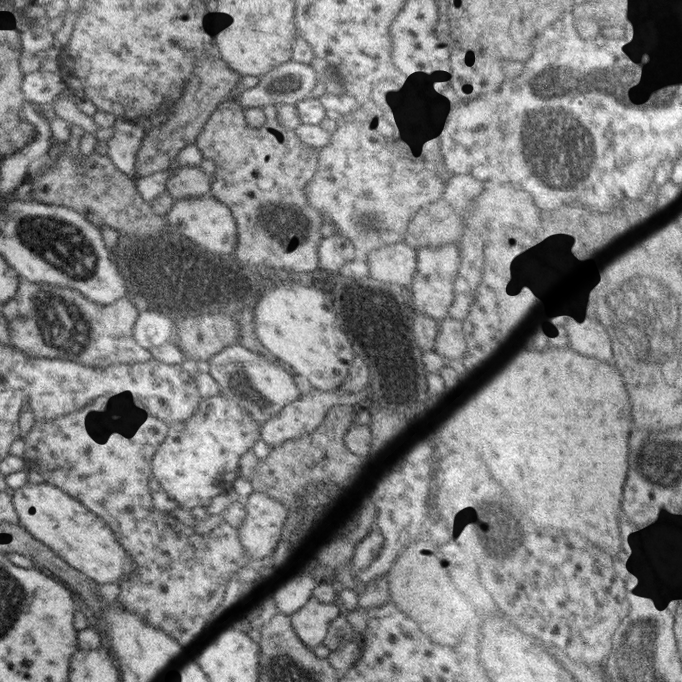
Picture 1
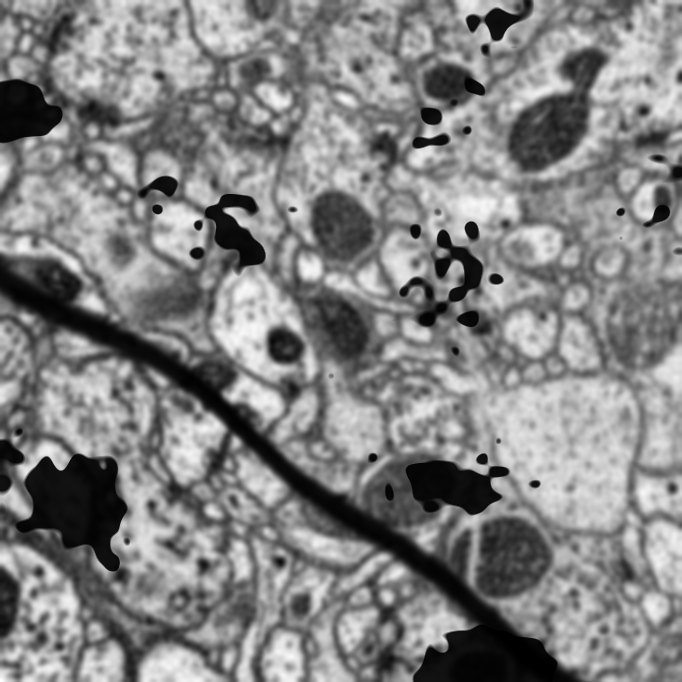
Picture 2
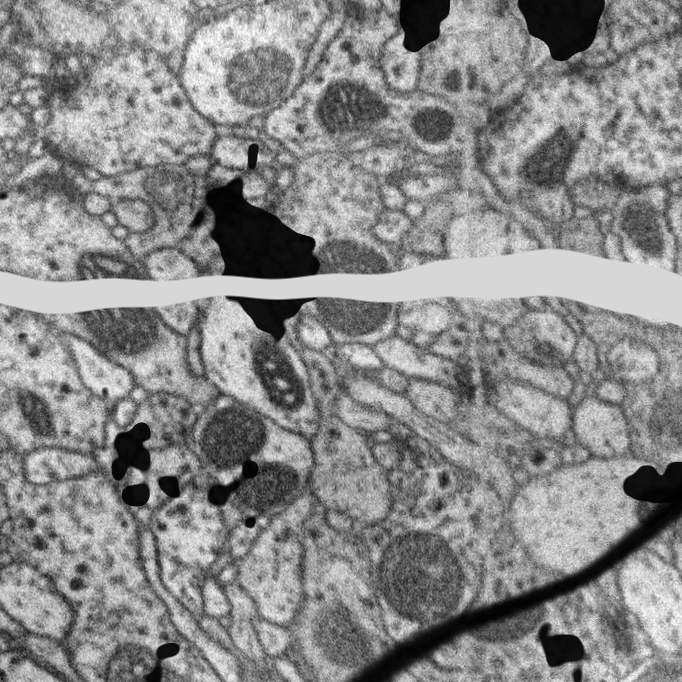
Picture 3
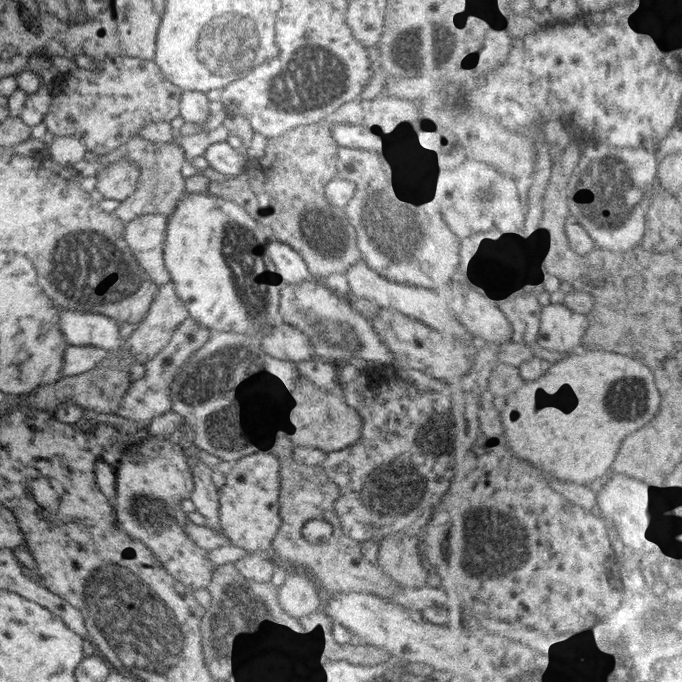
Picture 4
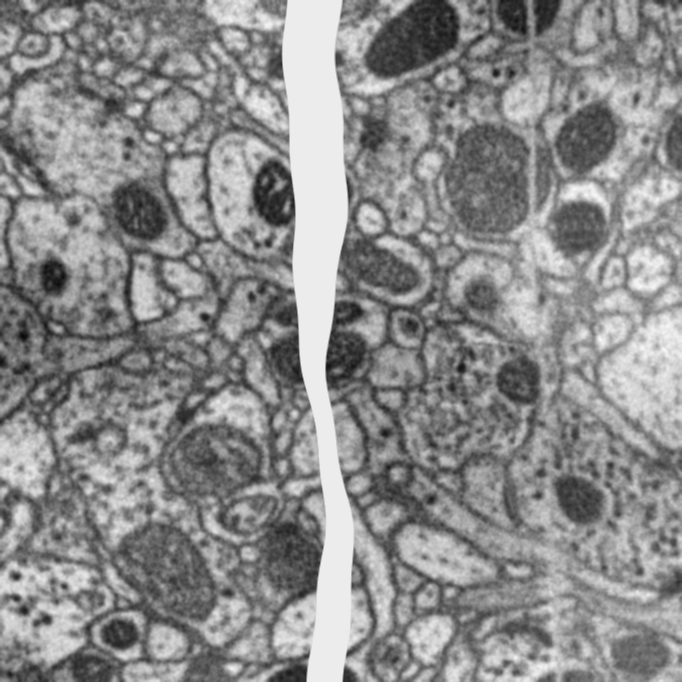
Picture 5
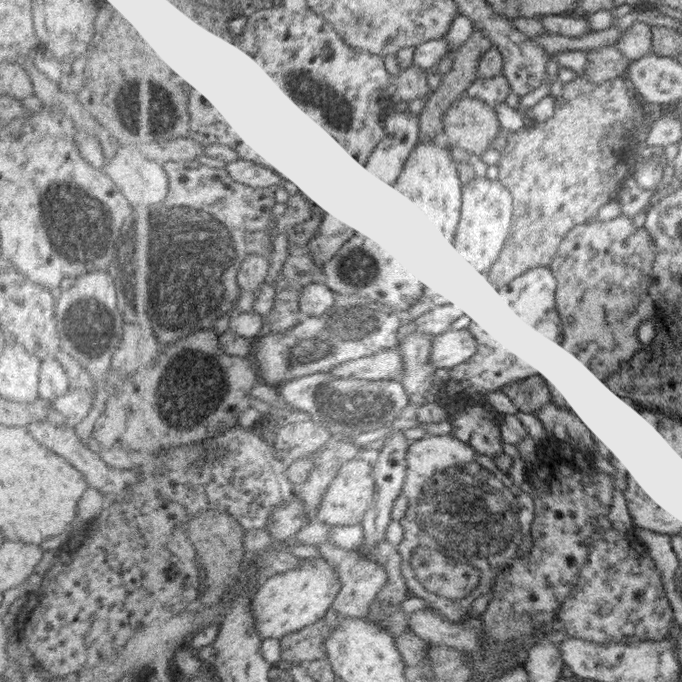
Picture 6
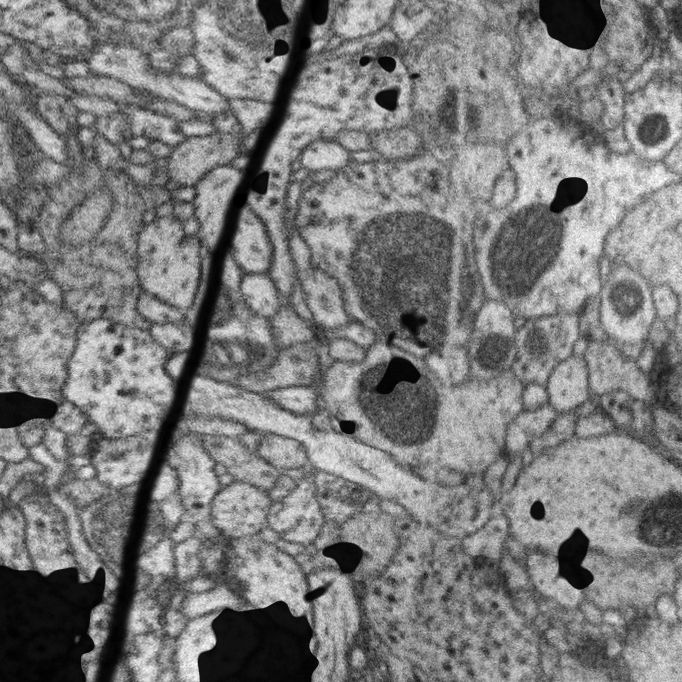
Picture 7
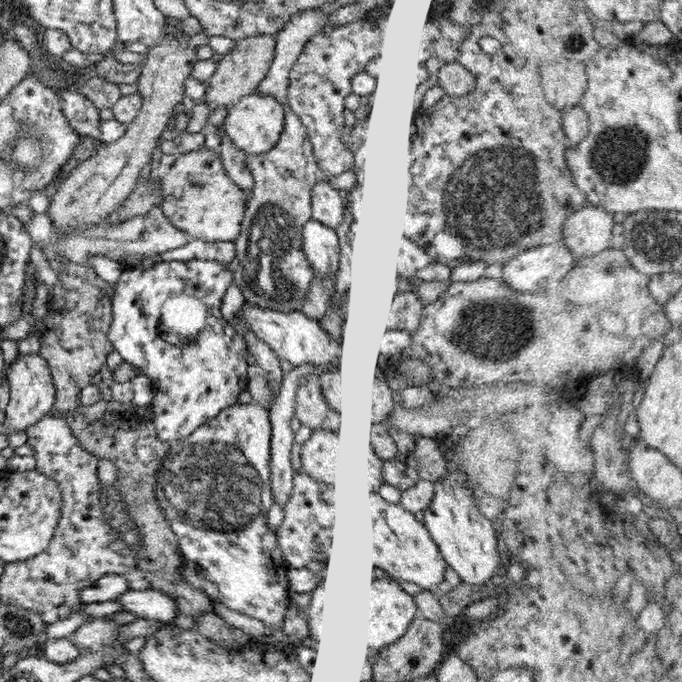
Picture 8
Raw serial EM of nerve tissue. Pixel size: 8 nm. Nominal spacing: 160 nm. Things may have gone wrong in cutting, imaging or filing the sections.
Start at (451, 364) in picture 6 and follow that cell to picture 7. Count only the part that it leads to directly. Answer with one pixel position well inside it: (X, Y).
(461, 513)

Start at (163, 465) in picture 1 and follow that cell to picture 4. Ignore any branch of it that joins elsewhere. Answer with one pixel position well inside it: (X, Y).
(153, 476)

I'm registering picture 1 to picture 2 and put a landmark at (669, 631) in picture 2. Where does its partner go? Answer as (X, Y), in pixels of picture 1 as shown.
(659, 616)

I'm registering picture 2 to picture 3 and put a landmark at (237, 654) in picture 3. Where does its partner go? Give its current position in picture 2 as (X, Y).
(242, 539)

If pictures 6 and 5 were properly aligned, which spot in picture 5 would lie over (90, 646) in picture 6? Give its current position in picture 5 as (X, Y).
(625, 561)

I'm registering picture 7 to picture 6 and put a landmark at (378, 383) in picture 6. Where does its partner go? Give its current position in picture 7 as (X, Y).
(206, 400)

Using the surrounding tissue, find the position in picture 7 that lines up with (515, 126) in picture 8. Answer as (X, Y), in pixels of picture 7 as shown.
(437, 199)

